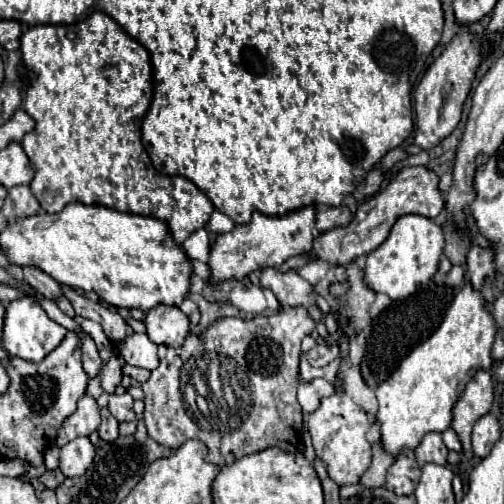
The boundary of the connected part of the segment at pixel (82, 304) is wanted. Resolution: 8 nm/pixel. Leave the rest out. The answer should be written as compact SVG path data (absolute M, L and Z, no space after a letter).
M64 286L62 290L64 290L64 296L72 302L76 314L82 316L82 318L88 318L88 320L92 320L96 324L100 324L102 330L104 330L104 334L108 336L108 340L112 344L118 344L120 340L124 340L124 338L128 338L128 336L134 334L134 330L130 328L128 320L120 312L114 312L114 310L102 306L100 302L90 302L86 296L76 294L68 286Z

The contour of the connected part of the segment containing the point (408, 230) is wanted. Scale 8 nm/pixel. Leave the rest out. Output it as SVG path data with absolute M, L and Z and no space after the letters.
M418 214L402 216L392 226L386 242L368 254L364 266L364 284L376 294L386 294L390 300L404 300L417 292L420 286L425 288L428 285L438 268L442 250L444 232L434 220Z

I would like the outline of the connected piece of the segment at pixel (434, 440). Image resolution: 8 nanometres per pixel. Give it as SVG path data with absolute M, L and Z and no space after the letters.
M430 432L422 438L420 446L414 450L416 460L420 466L426 464L438 464L438 466L446 466L446 456L448 456L448 448L442 442L442 436L438 432Z

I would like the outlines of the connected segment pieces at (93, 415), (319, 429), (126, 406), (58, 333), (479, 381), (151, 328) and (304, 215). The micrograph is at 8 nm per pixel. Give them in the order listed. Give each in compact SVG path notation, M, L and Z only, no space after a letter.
M84 394L78 400L78 408L72 416L68 416L58 432L56 444L64 446L66 442L78 438L78 436L88 436L100 426L100 408L96 400L90 394Z
M334 392L320 400L320 406L306 416L306 426L312 436L316 456L328 470L328 476L338 484L356 484L360 476L370 466L370 444L366 432L370 430L370 420L366 412L344 392Z
M124 392L122 396L116 396L116 394L110 394L110 402L108 402L108 410L112 412L112 416L118 420L118 422L124 422L124 420L134 420L136 414L132 410L132 396L128 392Z
M18 298L6 306L2 346L10 356L18 356L28 362L40 362L64 340L66 332L68 330L62 328L60 324L56 324L54 320L50 320L46 316L46 312L32 298Z
M478 370L472 376L472 380L466 384L462 396L458 398L458 402L454 406L454 420L452 420L452 428L460 436L464 454L468 458L472 458L472 450L470 450L472 426L478 418L482 418L484 414L490 412L492 402L494 402L492 376L488 370Z
M160 304L152 308L146 318L146 332L152 342L162 344L162 346L172 346L180 348L190 334L190 322L184 312L180 312L178 306L166 306Z
M308 206L296 212L290 212L286 216L264 216L260 212L252 214L252 220L248 224L234 226L232 232L216 236L216 242L210 248L210 284L218 286L224 280L242 280L248 274L262 270L262 268L278 268L282 262L286 262L290 256L298 256L302 252L308 252L312 248L312 226L314 226L314 214L316 208Z

